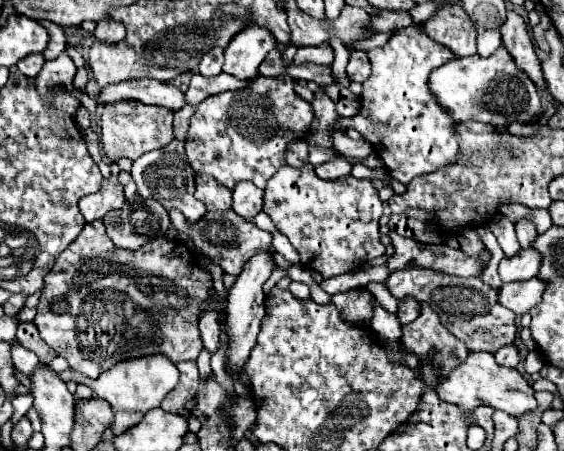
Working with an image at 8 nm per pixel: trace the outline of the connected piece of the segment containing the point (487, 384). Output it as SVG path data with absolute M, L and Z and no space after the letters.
M469 353L467 361L461 363L461 367L457 367L449 375L449 379L441 381L441 387L437 387L437 395L441 395L441 399L445 399L447 403L457 403L459 407L463 407L463 411L471 411L481 403L493 409L501 409L513 417L537 411L533 387L521 377L517 369L497 365L491 353Z

